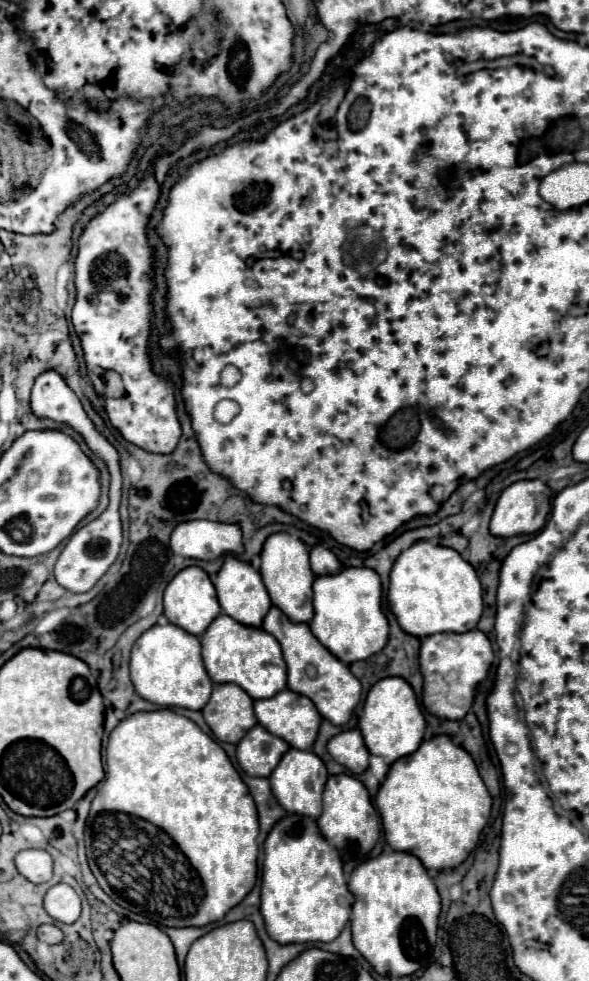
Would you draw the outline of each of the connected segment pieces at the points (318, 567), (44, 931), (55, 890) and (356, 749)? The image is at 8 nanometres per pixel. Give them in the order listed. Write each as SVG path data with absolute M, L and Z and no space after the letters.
M323 546L311 548L311 570L317 576L327 576L327 574L339 574L341 572L341 562L335 558L333 552L329 552Z
M43 924L37 928L37 938L45 944L59 944L63 942L63 932L53 924Z
M55 884L43 898L45 912L63 924L73 924L81 914L81 898L69 884Z
M347 730L337 734L329 740L327 750L333 756L333 760L345 766L353 776L363 774L369 766L369 752L363 744L359 730Z

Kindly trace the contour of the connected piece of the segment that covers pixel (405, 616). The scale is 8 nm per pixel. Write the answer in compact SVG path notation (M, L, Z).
M423 540L423 542L413 544L411 548L407 548L397 558L397 562L391 570L387 600L389 600L389 608L395 614L403 632L417 636L417 638L427 638L427 636L439 634L439 632L463 634L463 632L473 630L481 618L481 612L483 612L481 592L483 592L481 582L479 582L473 566L469 562L465 562L459 552L455 552L453 548L445 548L445 546L433 546L431 542Z

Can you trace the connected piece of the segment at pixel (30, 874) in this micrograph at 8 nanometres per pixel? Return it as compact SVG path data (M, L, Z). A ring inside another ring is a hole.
M23 850L15 856L15 866L23 878L33 884L49 882L53 876L53 858L45 850Z

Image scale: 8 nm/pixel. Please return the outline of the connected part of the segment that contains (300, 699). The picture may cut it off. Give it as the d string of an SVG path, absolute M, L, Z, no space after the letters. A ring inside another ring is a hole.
M283 690L267 700L255 700L255 716L267 732L283 738L291 748L299 748L299 750L309 750L313 746L321 724L321 716L319 712L315 712L311 700L307 700L305 696L295 696L295 692L291 690Z

